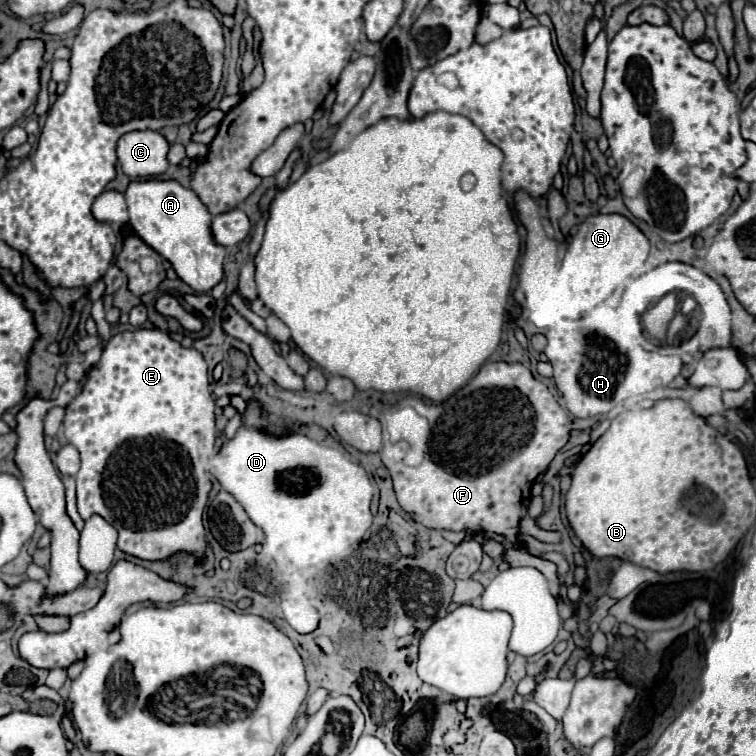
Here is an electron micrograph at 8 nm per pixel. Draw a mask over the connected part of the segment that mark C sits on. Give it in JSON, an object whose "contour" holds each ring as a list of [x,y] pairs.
{"contour":[[[155,130],[127,132],[117,142],[117,158],[123,172],[131,178],[159,176],[167,170],[169,144]]]}

